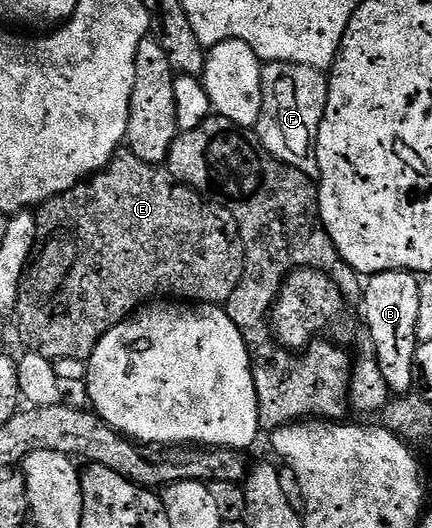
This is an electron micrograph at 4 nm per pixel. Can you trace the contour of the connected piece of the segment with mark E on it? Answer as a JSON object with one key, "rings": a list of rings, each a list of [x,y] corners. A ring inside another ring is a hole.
{"rings":[[[126,151],[115,156],[114,160],[99,172],[93,179],[79,184],[66,193],[59,193],[57,197],[43,201],[37,210],[38,239],[30,255],[30,264],[22,273],[22,282],[18,292],[18,337],[27,345],[26,349],[36,356],[44,356],[53,363],[59,361],[85,362],[94,354],[98,341],[112,327],[116,327],[127,319],[133,318],[139,309],[155,299],[173,299],[178,303],[201,303],[204,305],[221,306],[233,295],[239,285],[243,284],[248,250],[244,244],[243,234],[238,234],[238,225],[227,206],[214,199],[207,199],[197,189],[181,184],[163,171],[159,166],[149,165],[139,159],[136,154]]]}

